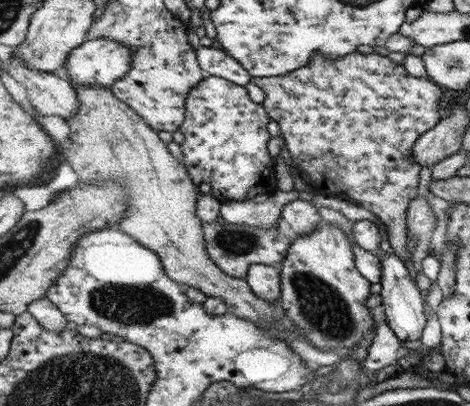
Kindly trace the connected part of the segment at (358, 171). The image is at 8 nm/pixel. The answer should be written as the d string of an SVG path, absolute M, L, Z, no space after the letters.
M357 52L352 53L349 56L346 56L344 59L338 61L328 61L328 59L322 56L317 56L310 65L306 65L304 68L296 69L294 72L288 73L285 76L253 77L251 82L256 84L260 89L262 89L262 91L264 91L265 98L261 105L265 106L265 109L269 111L270 117L272 117L274 119L274 122L276 122L278 124L278 127L280 127L281 134L285 139L286 149L288 149L288 151L292 154L295 164L298 165L298 167L300 167L300 169L308 176L308 179L310 179L310 185L312 185L312 189L314 189L314 194L332 194L342 199L352 199L352 201L360 205L360 207L364 207L364 209L368 209L368 211L371 211L372 213L374 213L374 215L378 216L383 221L384 225L387 226L387 231L389 231L388 240L391 247L394 249L395 254L399 257L404 257L405 260L408 260L408 262L412 263L412 265L410 265L410 273L414 273L414 281L416 281L418 273L413 264L413 260L411 261L411 253L408 251L408 249L406 249L408 240L406 210L408 209L410 201L417 198L416 195L418 195L418 193L416 193L416 189L418 189L418 183L420 183L420 181L418 181L418 179L420 179L420 165L418 165L417 161L413 161L414 145L417 145L422 135L424 135L426 132L429 132L430 129L432 129L436 124L438 124L438 122L440 122L440 97L442 97L442 89L440 89L440 87L436 87L434 83L430 83L428 79L418 79L418 77L413 77L413 75L410 75L409 71L406 71L406 67L402 65L396 65L394 61L390 61L390 59L388 59L388 56L378 55L377 53L368 53L368 55L364 55Z

